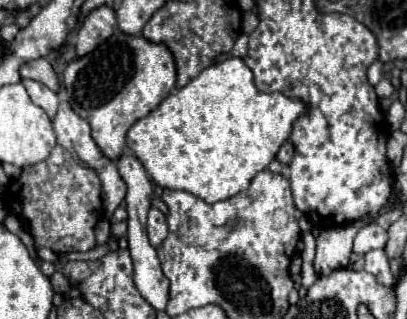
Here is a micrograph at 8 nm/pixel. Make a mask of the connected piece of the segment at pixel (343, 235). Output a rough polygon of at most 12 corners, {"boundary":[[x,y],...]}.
{"boundary":[[378,215],[320,231],[314,271],[344,269],[356,233]]}

